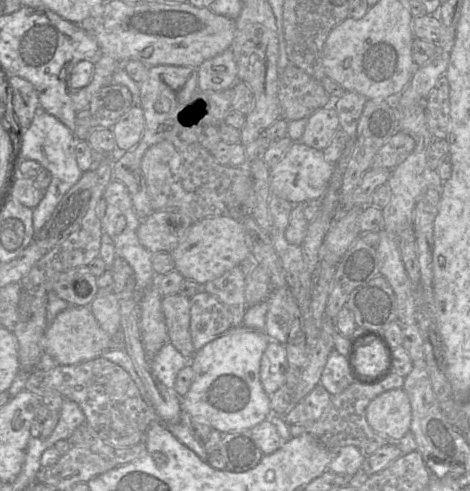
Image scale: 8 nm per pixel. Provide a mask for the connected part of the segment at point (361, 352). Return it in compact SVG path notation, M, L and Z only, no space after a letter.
M369 336L360 340L363 345L357 346L353 353L355 369L365 375L376 375L382 371L387 362L387 354L382 344Z

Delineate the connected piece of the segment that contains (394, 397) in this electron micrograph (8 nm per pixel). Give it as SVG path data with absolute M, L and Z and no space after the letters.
M403 388L385 391L370 401L366 421L380 436L398 441L410 431L411 404Z

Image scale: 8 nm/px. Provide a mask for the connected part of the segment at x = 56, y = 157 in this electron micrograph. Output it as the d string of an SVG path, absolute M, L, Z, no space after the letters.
M40 107L37 109L29 128L21 134L22 160L34 160L51 173L51 183L38 206L33 209L34 233L41 230L58 203L83 174L75 157L76 141L73 133L61 121Z

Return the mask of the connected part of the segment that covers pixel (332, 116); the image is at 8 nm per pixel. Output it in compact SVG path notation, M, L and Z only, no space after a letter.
M329 105L320 108L308 117L301 142L317 150L324 150L339 128L339 117L334 107Z

